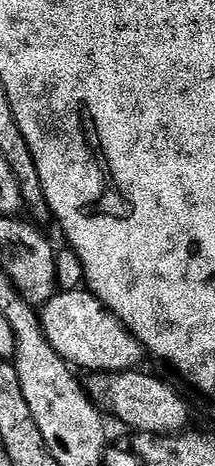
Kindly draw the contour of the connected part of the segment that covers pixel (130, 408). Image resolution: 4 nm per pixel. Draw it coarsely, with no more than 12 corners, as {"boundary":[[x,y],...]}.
{"boundary":[[139,369],[96,374],[87,393],[132,432],[187,431],[188,406]]}

